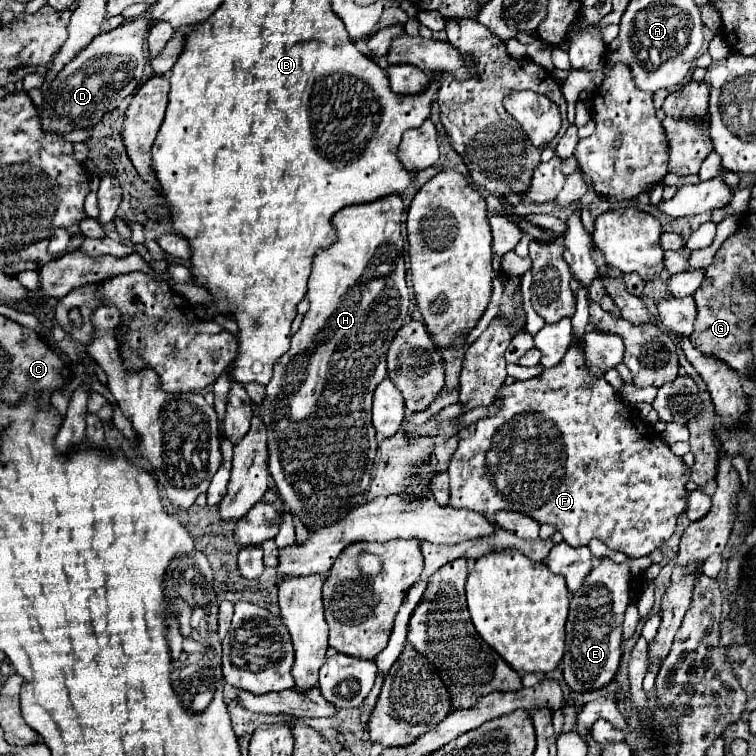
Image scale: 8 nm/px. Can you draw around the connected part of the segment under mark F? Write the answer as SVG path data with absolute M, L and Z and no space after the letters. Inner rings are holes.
M572 341L568 353L564 355L562 363L554 369L544 369L542 375L528 379L528 381L516 381L512 385L504 385L500 387L500 393L504 395L502 407L494 417L484 417L480 421L476 421L474 425L470 425L468 429L462 429L460 435L460 445L456 449L456 453L452 455L450 467L448 467L448 477L450 477L450 501L448 507L454 509L472 509L484 517L492 517L498 511L518 511L524 515L530 515L532 519L536 519L540 525L548 523L554 525L564 541L572 547L578 545L588 545L590 539L600 539L602 543L606 543L610 549L614 551L622 551L628 557L644 557L650 555L654 549L658 549L660 545L664 545L676 527L676 519L678 515L684 511L686 507L686 481L690 479L690 467L682 461L682 457L674 455L670 451L670 447L660 439L660 435L654 431L652 425L644 423L642 417L638 417L636 409L626 407L622 401L618 401L618 395L614 391L614 387L606 381L606 379L590 379L590 373L586 373L586 353L582 351L582 341ZM562 417L574 417L572 427L570 423L566 427L562 427Z

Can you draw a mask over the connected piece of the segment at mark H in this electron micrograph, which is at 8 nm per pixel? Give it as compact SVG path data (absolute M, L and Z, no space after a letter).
M386 195L382 199L376 199L372 203L360 203L360 205L350 205L344 207L342 211L338 211L332 219L332 227L336 231L336 241L318 251L318 255L314 255L312 261L312 275L308 281L308 301L310 301L310 309L304 315L302 327L292 335L292 345L290 349L274 363L274 375L270 379L270 383L266 385L266 395L262 403L252 403L252 413L256 417L264 419L264 425L268 429L268 471L274 479L276 491L280 495L280 499L284 501L286 509L300 519L300 523L306 525L308 531L316 531L318 527L328 527L330 523L336 523L338 519L342 519L342 515L348 515L354 507L360 505L360 497L362 493L366 493L366 487L370 487L370 473L372 473L372 463L376 457L376 431L372 427L370 421L370 407L372 407L372 393L376 389L376 385L386 377L386 351L396 335L396 331L404 325L404 319L408 315L408 303L410 303L410 295L408 295L408 287L406 287L406 273L404 273L404 241L402 241L402 233L400 233L400 217L404 211L404 203L400 199L400 195Z

